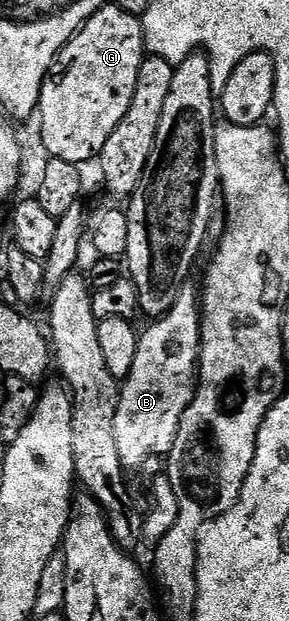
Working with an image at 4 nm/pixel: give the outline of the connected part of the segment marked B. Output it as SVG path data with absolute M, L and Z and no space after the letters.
M189 286L182 287L173 305L150 324L146 332L138 335L135 366L120 385L121 397L115 410L115 446L126 470L137 470L152 455L168 457L175 442L183 410L195 391L197 357L201 352L198 293Z

